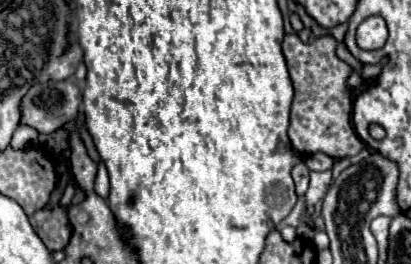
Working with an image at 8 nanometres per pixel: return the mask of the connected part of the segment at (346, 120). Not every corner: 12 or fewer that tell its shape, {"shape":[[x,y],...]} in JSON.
{"shape":[[284,36],[300,156],[354,156],[350,66],[336,40]]}

